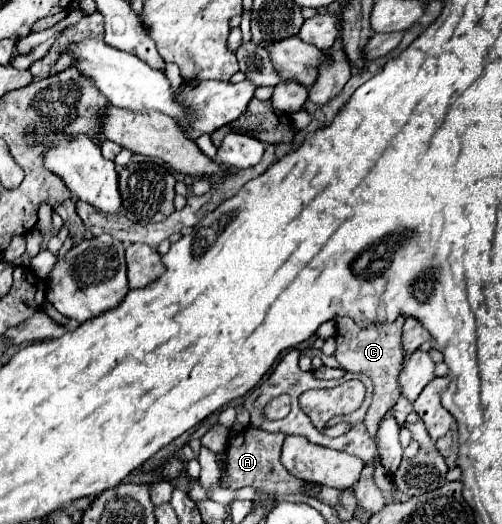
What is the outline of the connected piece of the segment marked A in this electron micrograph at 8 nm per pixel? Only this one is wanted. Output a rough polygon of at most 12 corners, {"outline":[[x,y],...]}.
{"outline":[[246,427],[226,443],[222,489],[318,495],[280,463],[286,435]]}

